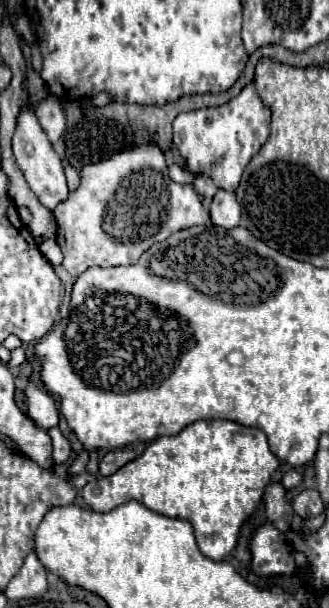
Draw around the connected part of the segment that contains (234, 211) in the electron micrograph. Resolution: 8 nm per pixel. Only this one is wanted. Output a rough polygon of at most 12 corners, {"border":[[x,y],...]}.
{"border":[[217,190],[211,202],[215,226],[239,226],[241,206],[235,192]]}

